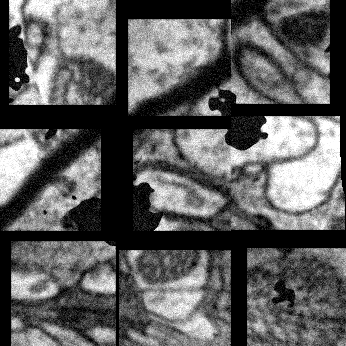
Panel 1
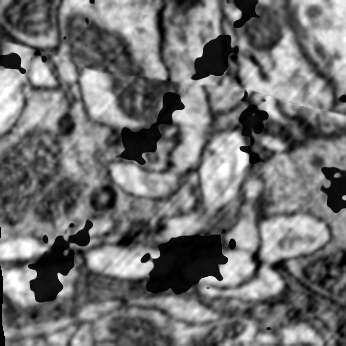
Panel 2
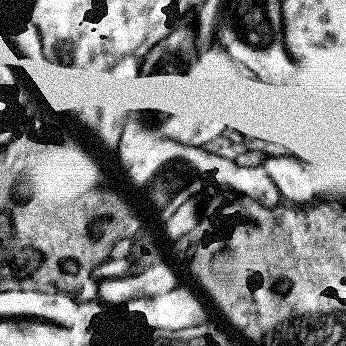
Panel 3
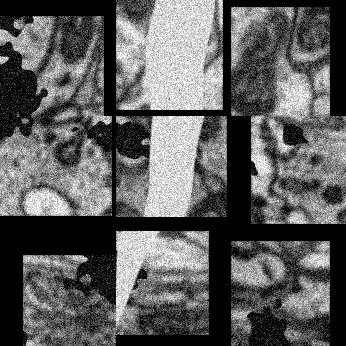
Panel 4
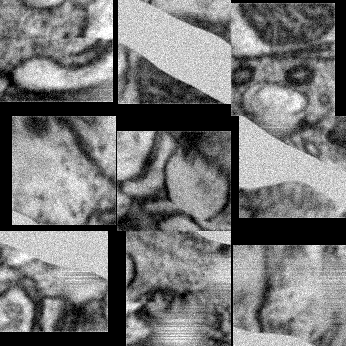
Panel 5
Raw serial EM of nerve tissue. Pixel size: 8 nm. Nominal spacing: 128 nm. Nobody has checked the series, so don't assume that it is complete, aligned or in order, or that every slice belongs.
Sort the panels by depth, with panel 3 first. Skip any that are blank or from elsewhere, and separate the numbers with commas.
3, 4, 2, 5, 1

